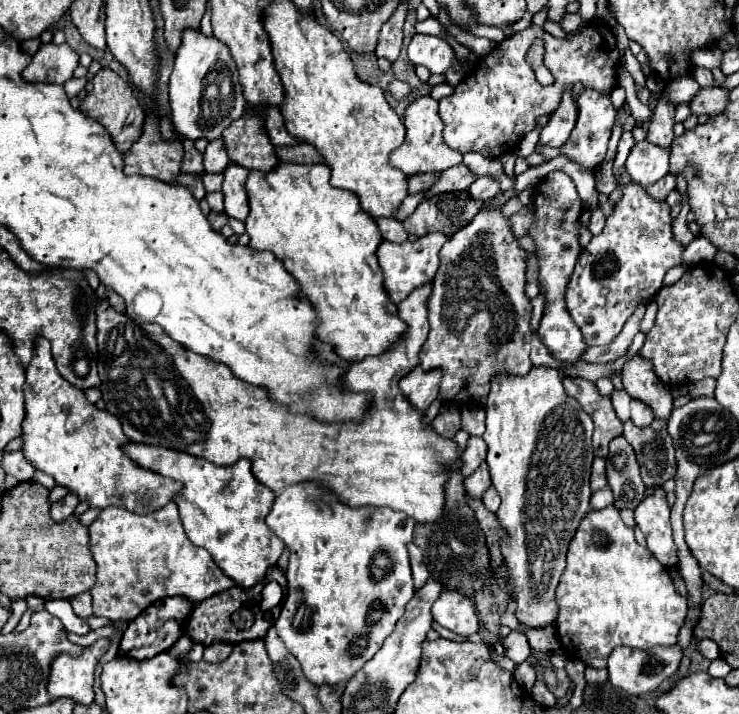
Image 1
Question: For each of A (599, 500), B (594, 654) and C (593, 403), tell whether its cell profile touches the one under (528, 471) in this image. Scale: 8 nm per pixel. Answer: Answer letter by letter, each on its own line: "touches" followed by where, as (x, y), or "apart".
A: touches (589, 500)
B: touches (565, 566)
C: touches (583, 411)

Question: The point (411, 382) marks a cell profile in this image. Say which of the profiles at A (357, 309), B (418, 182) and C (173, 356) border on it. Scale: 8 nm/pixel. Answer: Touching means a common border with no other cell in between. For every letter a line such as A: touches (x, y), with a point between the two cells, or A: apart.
A: apart
B: apart
C: touches (403, 394)

